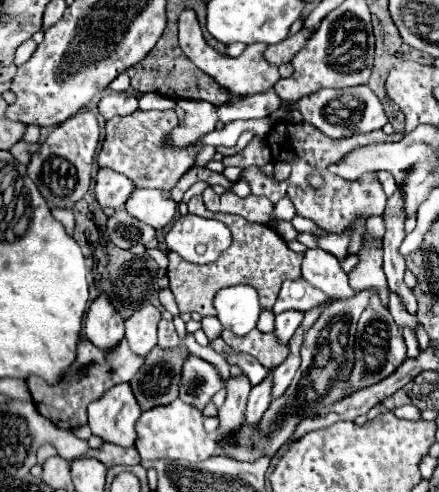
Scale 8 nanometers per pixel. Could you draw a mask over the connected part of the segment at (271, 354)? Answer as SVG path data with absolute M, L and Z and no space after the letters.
M223 330L221 336L233 350L255 356L265 368L275 368L277 364L281 364L283 356L287 356L287 346L281 346L273 334L251 330L245 336L235 336L233 332Z

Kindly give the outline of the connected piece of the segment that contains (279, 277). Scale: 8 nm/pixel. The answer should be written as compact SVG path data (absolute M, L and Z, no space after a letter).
M201 196L191 198L187 206L189 206L191 214L199 214L203 218L213 218L213 220L225 222L233 234L233 244L229 246L229 252L223 252L223 256L219 256L215 262L204 265L187 262L179 254L169 252L167 276L169 276L169 288L173 290L175 300L177 300L179 312L199 312L201 316L209 316L209 314L213 316L215 314L215 308L213 308L215 292L225 286L235 286L235 284L253 286L259 294L259 304L263 306L263 310L271 310L277 300L281 284L285 280L295 280L301 276L304 254L289 250L285 240L273 228L269 228L265 224L253 224L235 214L209 212L205 208Z

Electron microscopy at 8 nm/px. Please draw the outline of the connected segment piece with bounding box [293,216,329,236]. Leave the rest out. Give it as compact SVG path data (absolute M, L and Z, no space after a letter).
M301 216L293 218L293 226L299 232L309 232L309 234L317 234L317 236L327 236L329 234L327 230L323 230L321 226L317 226L313 220L307 220L307 218L301 218Z

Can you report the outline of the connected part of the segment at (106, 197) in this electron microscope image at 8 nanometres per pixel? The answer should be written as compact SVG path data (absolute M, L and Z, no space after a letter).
M101 168L97 172L95 198L103 208L105 206L111 206L115 210L123 208L127 194L131 194L133 190L135 190L135 184L131 184L131 180L127 180L127 176L119 174L115 170L107 170L107 168Z

